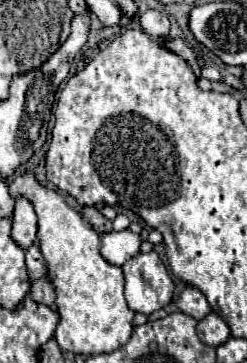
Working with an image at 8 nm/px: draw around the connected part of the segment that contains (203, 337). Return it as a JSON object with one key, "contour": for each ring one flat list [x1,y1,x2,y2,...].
{"contour":[[210,313,208,317,204,317,204,319,198,323,196,331,198,331,200,341,206,343,206,345,210,345,210,347,218,347,218,345,222,345,222,343,226,343,226,341,230,339,230,329,228,329,228,325,226,325,224,319,222,319,220,315,216,315,216,313]]}

